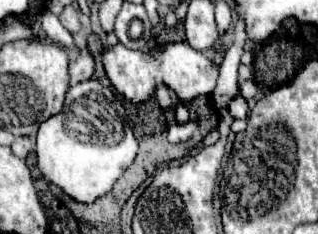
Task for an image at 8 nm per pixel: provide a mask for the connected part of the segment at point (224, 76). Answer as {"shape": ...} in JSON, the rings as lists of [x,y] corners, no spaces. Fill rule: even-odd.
{"shape":[[[239,18],[237,24],[235,24],[235,40],[233,40],[231,48],[225,54],[225,60],[223,60],[221,70],[219,70],[217,86],[213,90],[213,102],[215,102],[217,108],[227,108],[229,102],[239,94],[239,88],[237,88],[237,68],[239,68],[239,62],[241,62],[245,40],[247,40],[245,24]]]}

